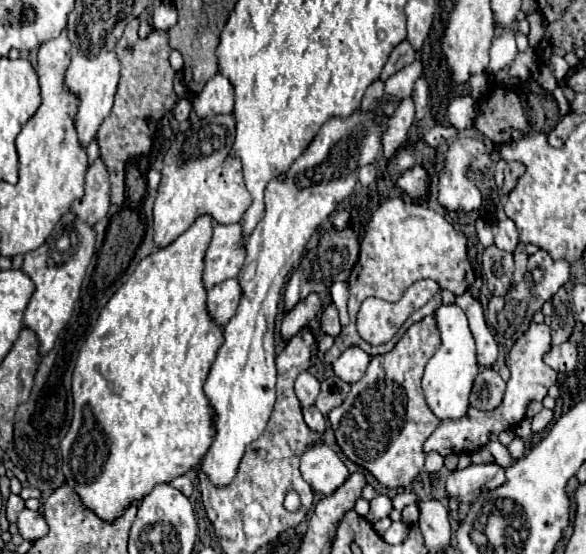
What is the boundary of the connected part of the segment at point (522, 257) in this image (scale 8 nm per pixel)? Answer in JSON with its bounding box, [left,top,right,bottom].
[514,242,528,282]

